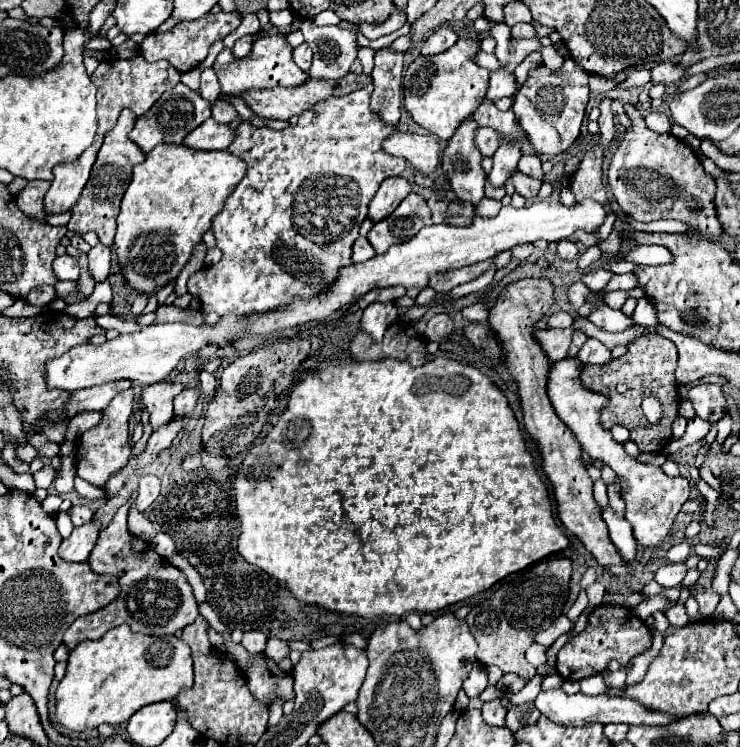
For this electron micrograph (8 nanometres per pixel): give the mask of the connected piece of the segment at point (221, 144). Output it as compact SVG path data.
M207 119L195 131L191 131L183 143L191 149L215 151L215 149L227 149L233 139L235 139L235 129L231 129L227 123L217 123L213 119Z

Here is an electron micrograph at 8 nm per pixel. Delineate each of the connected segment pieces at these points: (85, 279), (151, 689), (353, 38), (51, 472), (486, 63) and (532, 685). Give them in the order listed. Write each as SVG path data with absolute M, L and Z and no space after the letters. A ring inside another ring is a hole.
M81 253L81 255L77 257L77 261L79 261L79 267L81 267L81 275L79 275L79 279L77 279L77 289L79 289L79 293L77 293L77 295L69 295L69 297L65 299L67 305L85 301L85 299L93 293L93 287L95 287L95 281L93 281L93 277L91 277L89 271L87 271L87 255Z
M119 625L101 639L83 641L69 653L67 675L57 687L57 721L69 731L93 731L101 723L119 725L141 707L171 701L181 689L193 687L191 649L177 637L133 633Z
M307 19L307 21L303 21L301 33L305 35L305 43L313 49L313 65L309 69L309 77L339 79L345 73L349 73L349 67L357 59L357 51L359 51L357 35L353 31L341 29L341 27L319 27L311 19Z
M45 465L41 471L37 471L35 473L35 483L37 483L37 487L43 487L43 489L47 489L51 483L53 483L53 479L55 479L55 469L53 467L49 467L49 465Z
M480 50L476 57L475 57L475 62L489 71L496 71L500 68L500 63L498 59L496 58L495 54L489 54L486 53L482 50Z
M535 675L519 693L509 695L509 697L503 697L501 703L503 703L503 705L515 705L515 703L533 701L533 699L539 695L539 691L541 691L541 683L543 683L543 675Z

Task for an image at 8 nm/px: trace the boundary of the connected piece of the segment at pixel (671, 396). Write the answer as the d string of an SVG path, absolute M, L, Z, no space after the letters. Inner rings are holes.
M649 333L633 341L627 347L627 353L619 359L613 359L609 365L585 365L581 373L581 381L587 389L611 397L609 407L605 407L601 413L601 425L605 429L611 429L613 425L623 425L625 429L629 429L631 441L635 441L641 451L659 453L671 439L671 425L677 417L677 409L681 401L677 391L675 367L677 367L675 345L665 337ZM649 395L657 397L665 407L665 417L657 425L651 425L641 411L641 401L643 397Z

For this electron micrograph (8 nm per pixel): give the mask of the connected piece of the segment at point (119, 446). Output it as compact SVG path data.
M133 389L121 391L119 395L115 395L111 399L111 403L103 409L103 417L99 421L99 425L87 429L79 441L77 441L77 475L85 481L89 481L95 487L103 487L105 479L109 479L109 475L115 475L117 471L121 471L121 467L125 467L125 463L129 461L131 455L131 443L129 443L129 431L127 431L127 421L133 409Z

